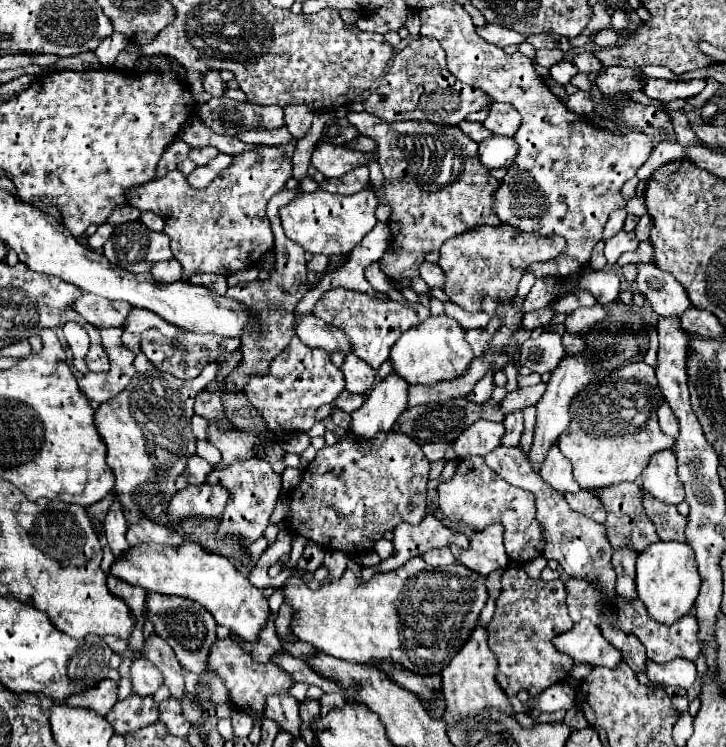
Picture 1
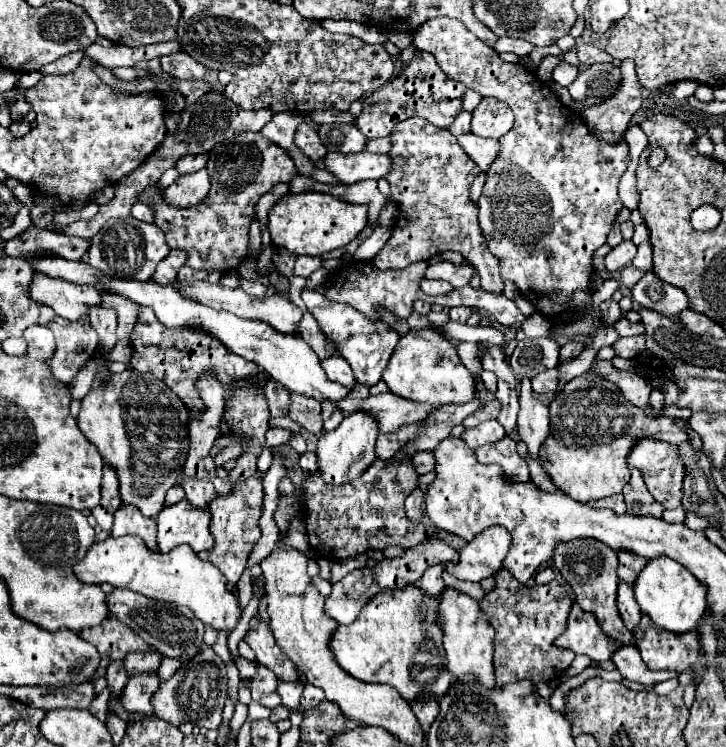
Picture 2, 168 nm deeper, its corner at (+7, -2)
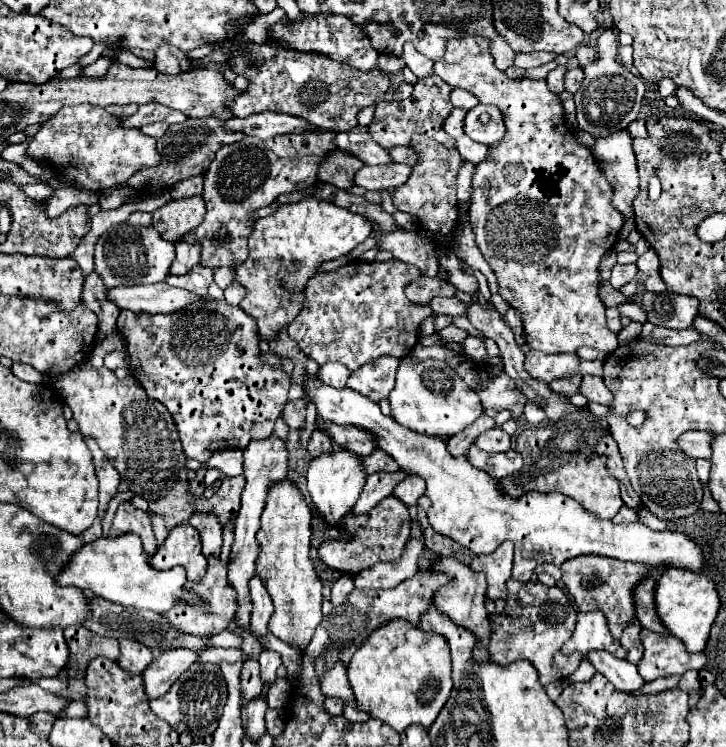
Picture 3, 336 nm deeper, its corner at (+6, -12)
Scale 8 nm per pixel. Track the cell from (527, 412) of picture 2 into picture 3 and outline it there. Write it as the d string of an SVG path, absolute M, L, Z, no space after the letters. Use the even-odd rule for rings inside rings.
M527 402L527 404L525 404L525 410L523 410L523 416L525 416L527 424L535 426L535 424L541 424L541 422L543 422L545 412L541 412L541 408L539 408L535 402Z

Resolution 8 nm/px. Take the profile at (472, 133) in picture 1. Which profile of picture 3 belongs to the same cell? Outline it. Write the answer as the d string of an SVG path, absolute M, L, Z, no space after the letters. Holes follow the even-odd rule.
M455 108L453 112L451 112L451 116L445 120L445 132L451 136L451 138L459 138L459 136L463 136L465 134L465 130L463 130L463 126L465 126L465 116L467 116L467 112L465 110L459 110L459 108Z

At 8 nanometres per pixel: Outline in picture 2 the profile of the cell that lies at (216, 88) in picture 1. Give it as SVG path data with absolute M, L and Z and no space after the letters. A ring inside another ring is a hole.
M174 52L174 54L162 56L160 64L162 64L162 70L174 78L204 80L204 76L206 76L206 68L184 52Z

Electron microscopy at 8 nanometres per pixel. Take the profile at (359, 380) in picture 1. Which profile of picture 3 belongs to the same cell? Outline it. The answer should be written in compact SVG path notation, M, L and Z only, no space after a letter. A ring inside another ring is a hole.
M331 362L331 364L325 364L319 368L321 380L325 380L325 384L329 384L333 388L345 388L349 374L351 372L343 364L337 364L337 362Z

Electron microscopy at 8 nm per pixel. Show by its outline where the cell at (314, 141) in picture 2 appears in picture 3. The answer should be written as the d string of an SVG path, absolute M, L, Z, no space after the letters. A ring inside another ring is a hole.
M335 150L335 152L329 152L329 156L321 160L317 178L321 182L347 190L353 186L353 172L357 172L357 168L361 168L361 160L341 150Z

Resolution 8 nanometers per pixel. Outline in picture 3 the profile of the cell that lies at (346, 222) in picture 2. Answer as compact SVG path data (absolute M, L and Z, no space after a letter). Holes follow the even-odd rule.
M305 196L297 204L283 204L277 208L275 214L255 220L253 232L249 234L249 258L233 270L237 274L237 282L247 288L247 296L245 300L241 300L239 306L257 320L263 340L275 338L279 328L283 324L291 324L303 308L303 298L279 298L279 282L289 294L301 294L305 288L305 282L313 276L313 272L319 268L321 262L335 260L339 256L349 254L357 244L361 244L371 234L371 230L373 226L365 216L355 214L347 208L339 208L333 202L327 202L315 196Z

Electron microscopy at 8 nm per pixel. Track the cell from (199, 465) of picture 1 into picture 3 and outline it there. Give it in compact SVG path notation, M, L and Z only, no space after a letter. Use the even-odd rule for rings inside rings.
M195 512L189 518L189 524L199 530L205 556L213 556L213 552L221 552L221 532L223 532L223 526L221 526L221 520L219 520L217 514Z

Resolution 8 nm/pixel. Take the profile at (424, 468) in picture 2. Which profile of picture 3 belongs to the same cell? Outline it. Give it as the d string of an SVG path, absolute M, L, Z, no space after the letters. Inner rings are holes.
M407 476L401 484L397 484L397 488L393 490L393 494L405 504L405 506L415 506L417 500L425 494L425 480L421 476Z

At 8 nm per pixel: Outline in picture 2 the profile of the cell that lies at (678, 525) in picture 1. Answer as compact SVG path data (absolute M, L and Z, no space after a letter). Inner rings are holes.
M630 468L630 480L624 486L624 500L628 506L630 514L638 514L638 516L662 516L664 506L660 506L652 494L646 490L642 476L636 468Z

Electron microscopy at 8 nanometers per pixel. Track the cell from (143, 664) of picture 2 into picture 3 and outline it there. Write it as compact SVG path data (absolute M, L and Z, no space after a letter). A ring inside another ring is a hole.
M121 640L121 656L117 664L129 672L129 674L141 674L151 662L153 662L153 652L145 648L143 644L137 644L133 640Z

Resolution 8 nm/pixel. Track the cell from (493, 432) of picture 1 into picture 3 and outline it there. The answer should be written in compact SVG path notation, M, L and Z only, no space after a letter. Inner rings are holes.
M493 428L489 432L483 432L475 442L477 448L485 452L507 452L511 448L511 436L505 434L501 428Z

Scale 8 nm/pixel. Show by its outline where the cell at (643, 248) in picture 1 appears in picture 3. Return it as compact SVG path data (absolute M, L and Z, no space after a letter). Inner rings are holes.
M647 250L639 260L637 260L637 268L641 272L641 276L655 276L659 274L659 258L653 250Z

